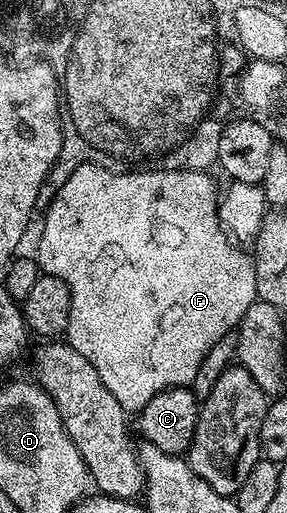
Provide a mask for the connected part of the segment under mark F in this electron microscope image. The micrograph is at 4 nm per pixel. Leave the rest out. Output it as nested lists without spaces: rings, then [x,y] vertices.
[[[86,162],[80,168],[76,168],[72,172],[72,176],[68,176],[68,180],[64,180],[64,184],[60,188],[60,192],[56,192],[52,204],[44,212],[46,223],[42,226],[42,235],[38,238],[38,254],[36,253],[36,261],[39,271],[44,274],[56,276],[56,280],[64,280],[64,284],[70,286],[70,295],[72,296],[72,308],[68,312],[68,328],[64,335],[65,341],[70,343],[72,348],[76,348],[76,352],[80,352],[80,356],[84,356],[84,360],[88,360],[88,364],[92,364],[92,368],[96,368],[96,372],[100,372],[100,380],[104,380],[104,388],[108,388],[108,392],[112,392],[112,396],[116,396],[116,400],[120,400],[122,407],[127,412],[137,412],[144,408],[144,404],[148,404],[148,400],[152,400],[152,396],[156,396],[165,390],[171,390],[174,386],[193,387],[196,380],[196,372],[200,369],[200,364],[204,360],[204,356],[208,356],[208,351],[212,348],[212,344],[216,344],[216,340],[220,340],[220,336],[231,333],[238,326],[244,312],[248,310],[248,306],[258,298],[256,292],[256,268],[254,267],[253,257],[249,253],[246,254],[241,245],[235,244],[230,235],[226,233],[226,229],[222,226],[222,221],[218,218],[218,199],[220,197],[219,187],[214,187],[214,182],[210,179],[211,175],[205,170],[185,170],[184,172],[140,172],[139,170],[131,170],[129,173],[121,173],[117,170],[106,170],[102,166],[94,163]]]

